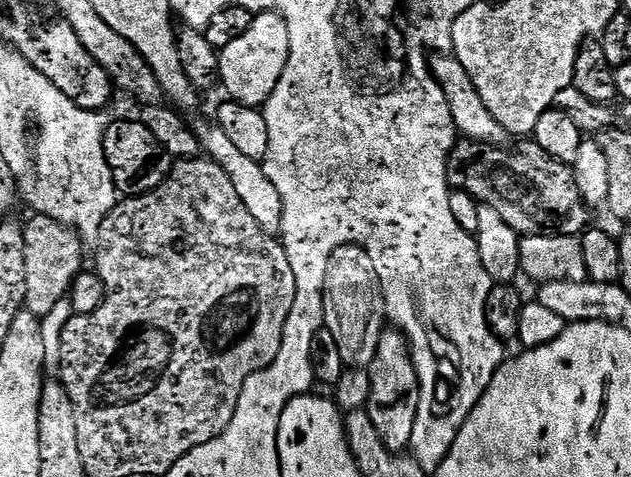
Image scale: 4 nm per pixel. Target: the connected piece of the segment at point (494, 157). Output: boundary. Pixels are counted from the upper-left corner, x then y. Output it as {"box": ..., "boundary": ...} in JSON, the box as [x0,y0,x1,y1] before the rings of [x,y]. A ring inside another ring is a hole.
{"box":[446,140,591,238],"boundary":[[[459,140],[446,164],[446,179],[451,190],[467,193],[481,204],[496,207],[504,223],[508,223],[519,238],[545,233],[578,237],[591,224],[591,210],[578,188],[573,168],[548,155],[548,151],[535,145],[533,140],[523,140],[519,145],[522,145],[519,149],[510,149],[483,141]]]}

